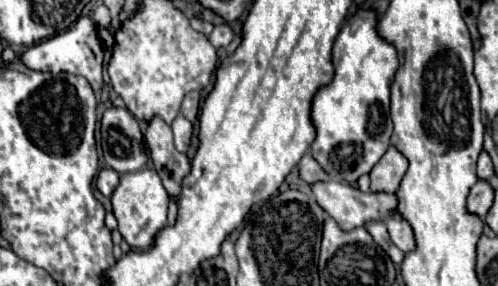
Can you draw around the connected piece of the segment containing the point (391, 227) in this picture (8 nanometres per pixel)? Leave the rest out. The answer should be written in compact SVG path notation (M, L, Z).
M392 216L386 220L386 228L390 232L392 242L406 254L414 250L414 230L410 228L410 224L398 216Z

